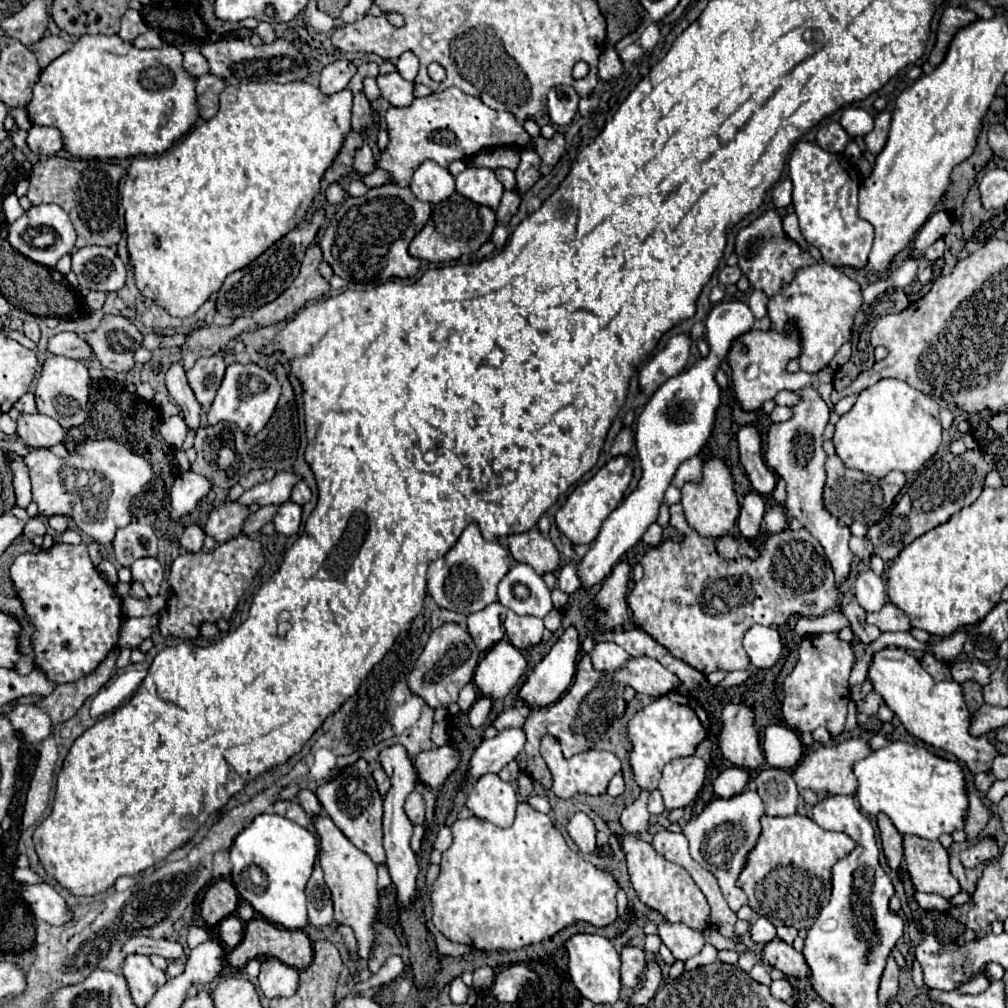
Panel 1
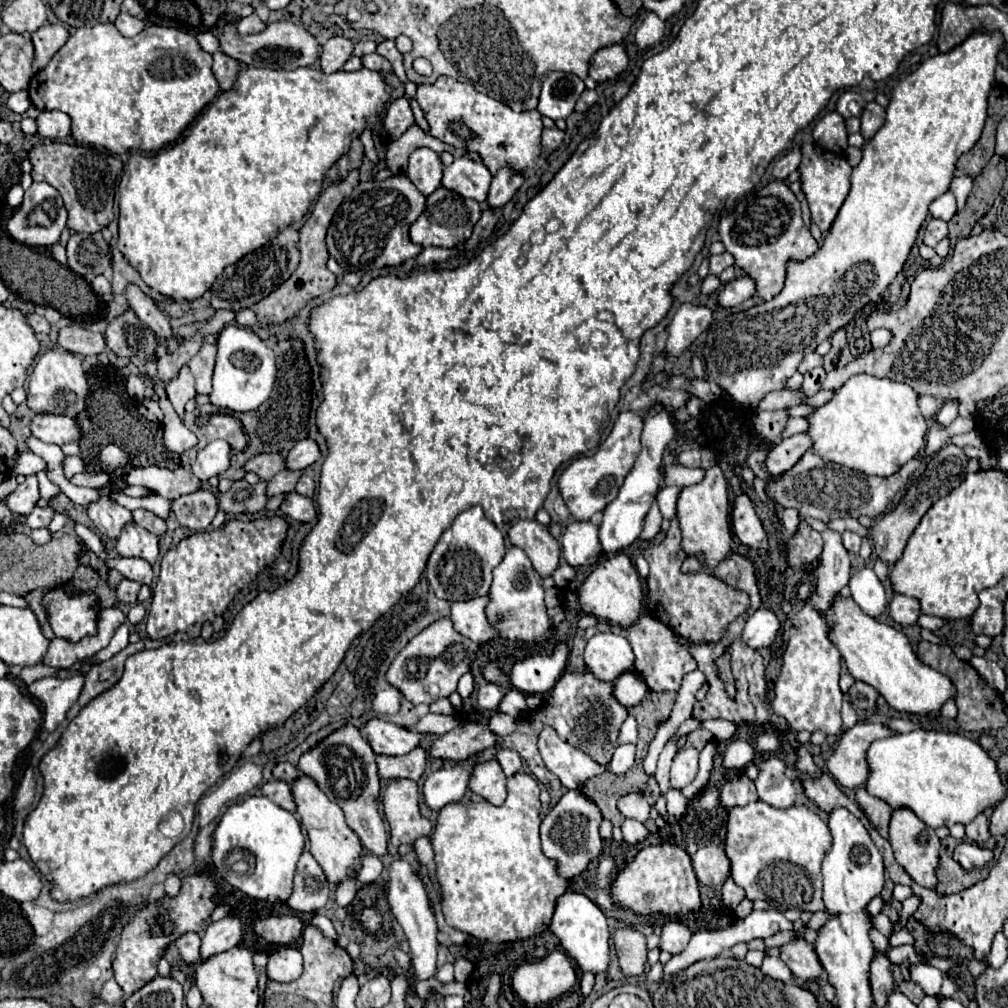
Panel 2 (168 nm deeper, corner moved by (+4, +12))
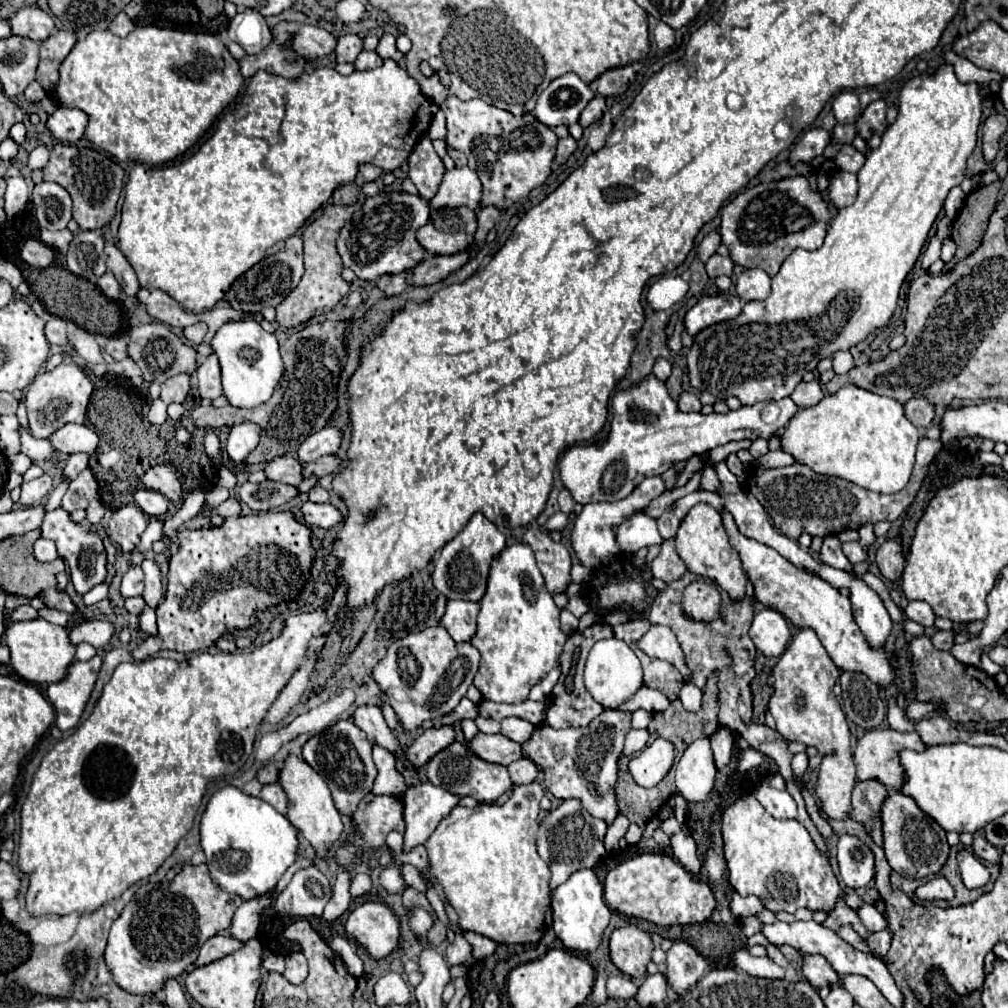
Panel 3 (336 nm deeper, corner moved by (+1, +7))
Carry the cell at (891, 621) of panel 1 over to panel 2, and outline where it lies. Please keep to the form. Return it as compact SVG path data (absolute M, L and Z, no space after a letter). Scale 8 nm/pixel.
M896 594L890 602L890 616L898 624L916 624L920 618L920 602L912 596Z

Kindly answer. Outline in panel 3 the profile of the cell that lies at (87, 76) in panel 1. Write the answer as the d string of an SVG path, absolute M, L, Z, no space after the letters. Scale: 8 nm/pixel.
M149 25L149 27L137 27L135 31L131 31L123 39L113 35L111 31L93 31L85 39L79 39L75 43L75 47L71 49L71 53L67 55L67 59L59 67L59 83L51 91L51 97L59 103L59 107L69 107L69 109L75 107L75 109L81 109L81 111L85 111L89 115L89 123L87 123L87 129L85 129L85 139L91 141L93 145L105 149L107 153L111 153L119 161L135 161L135 163L147 163L147 165L161 165L161 163L173 161L177 155L183 155L187 149L191 149L197 143L197 139L211 127L215 117L237 97L241 85L243 85L243 77L239 73L237 61L229 55L225 45L215 35L183 33L183 31L175 31L175 29L161 29L161 27Z

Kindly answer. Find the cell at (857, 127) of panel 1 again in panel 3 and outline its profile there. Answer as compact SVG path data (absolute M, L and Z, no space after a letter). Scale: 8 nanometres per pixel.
M841 91L833 101L833 115L839 123L853 123L859 115L859 97L853 91Z

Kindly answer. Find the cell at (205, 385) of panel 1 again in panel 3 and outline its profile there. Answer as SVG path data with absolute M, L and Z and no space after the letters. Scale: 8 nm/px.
M211 353L207 359L201 361L201 365L197 367L197 379L199 379L199 393L203 399L217 399L223 393L219 361L215 353Z

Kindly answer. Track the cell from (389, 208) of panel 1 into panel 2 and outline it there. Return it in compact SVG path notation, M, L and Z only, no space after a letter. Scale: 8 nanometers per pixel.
M398 174L388 180L360 182L348 200L338 208L326 236L330 256L346 272L372 272L380 268L400 266L408 258L416 258L422 246L414 244L408 236L410 224L424 212L426 198L408 180L408 176Z

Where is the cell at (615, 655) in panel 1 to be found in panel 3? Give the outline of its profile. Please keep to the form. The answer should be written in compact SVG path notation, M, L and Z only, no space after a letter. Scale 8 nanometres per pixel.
M601 639L591 647L585 663L585 687L597 703L601 703L605 709L613 709L621 705L625 699L629 699L641 685L643 685L641 661L625 641Z

